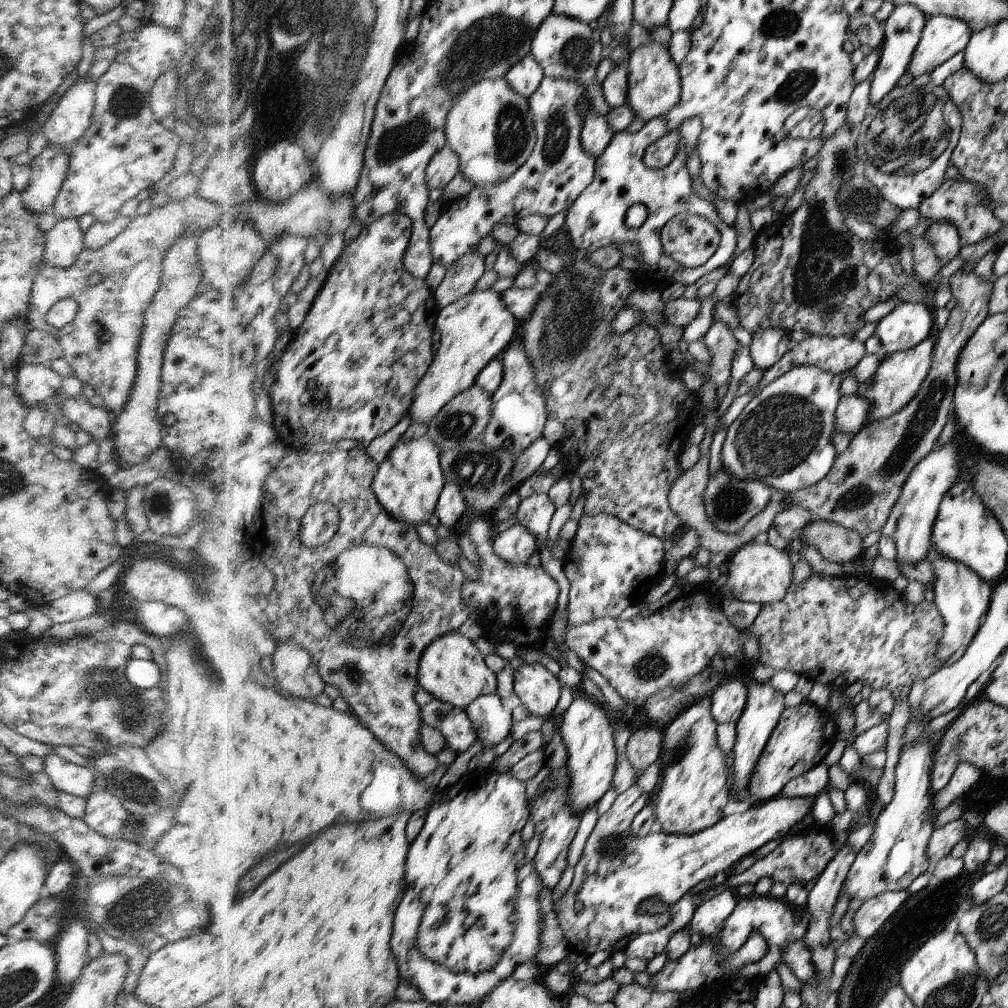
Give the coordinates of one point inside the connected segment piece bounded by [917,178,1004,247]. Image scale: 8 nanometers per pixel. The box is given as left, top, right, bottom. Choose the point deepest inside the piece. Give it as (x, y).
(966, 204)

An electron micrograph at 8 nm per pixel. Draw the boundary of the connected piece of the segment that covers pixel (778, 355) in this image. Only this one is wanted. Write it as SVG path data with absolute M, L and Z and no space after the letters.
M785 329L758 330L749 346L751 359L756 369L765 371L778 362L789 351L792 342Z

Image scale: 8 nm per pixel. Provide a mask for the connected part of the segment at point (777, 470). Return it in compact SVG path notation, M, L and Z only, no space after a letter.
M812 365L790 369L767 384L730 424L721 462L734 478L760 481L792 494L825 478L836 462L836 410L841 376Z

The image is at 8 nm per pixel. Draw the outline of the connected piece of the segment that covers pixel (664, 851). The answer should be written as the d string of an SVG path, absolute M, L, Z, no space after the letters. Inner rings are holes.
M632 785L619 794L610 809L597 820L590 836L586 839L580 860L574 867L573 883L554 910L559 926L563 930L563 936L570 944L571 950L576 953L581 952L588 958L598 951L610 953L625 951L638 935L651 933L666 926L672 920L672 908L677 906L694 884L716 875L717 872L732 869L745 856L752 855L762 845L786 837L795 824L812 812L817 797L816 795L797 797L779 795L765 803L757 803L746 812L725 816L713 827L694 833L692 836L670 835L655 830L644 838L634 838L630 823L642 808L652 803L653 799L653 794L642 791L639 786ZM648 897L660 899L668 904L670 910L659 915L640 914L638 905Z

